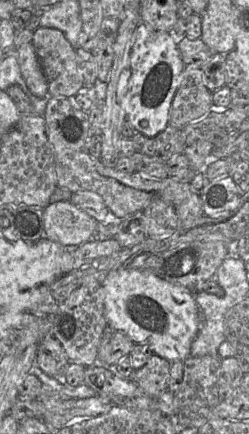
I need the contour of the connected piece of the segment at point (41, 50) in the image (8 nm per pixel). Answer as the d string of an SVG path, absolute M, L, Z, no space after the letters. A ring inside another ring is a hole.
M39 26L32 45L48 83L50 97L73 98L85 85L76 62L76 48L55 28Z

